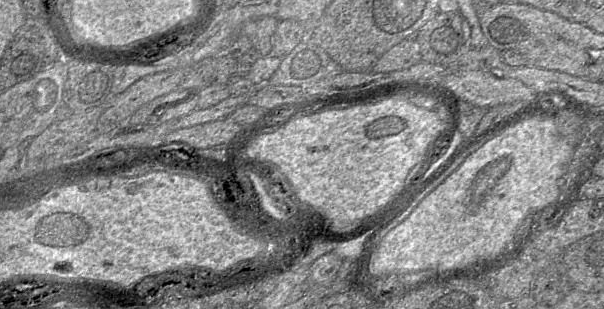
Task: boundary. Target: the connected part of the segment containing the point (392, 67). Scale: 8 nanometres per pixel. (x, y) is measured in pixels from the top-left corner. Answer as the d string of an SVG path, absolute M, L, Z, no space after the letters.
M407 38L384 53L371 68L372 73L385 73L407 69L421 61L417 41Z

